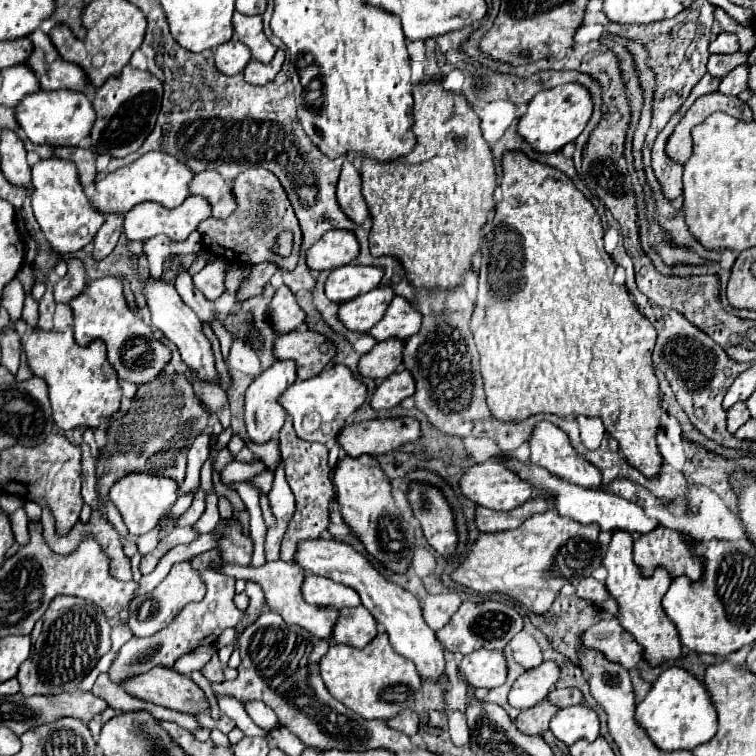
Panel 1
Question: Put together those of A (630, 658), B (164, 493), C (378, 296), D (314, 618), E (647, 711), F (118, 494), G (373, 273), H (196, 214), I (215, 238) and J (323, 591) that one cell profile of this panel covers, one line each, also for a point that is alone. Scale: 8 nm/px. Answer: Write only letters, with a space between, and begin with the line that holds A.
A
B F
C
D
E
G
H
I
J

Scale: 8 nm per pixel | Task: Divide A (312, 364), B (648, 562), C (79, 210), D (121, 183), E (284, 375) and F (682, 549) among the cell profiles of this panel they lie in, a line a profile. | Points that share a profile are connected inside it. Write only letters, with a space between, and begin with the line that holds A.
A
B F
C
D
E

